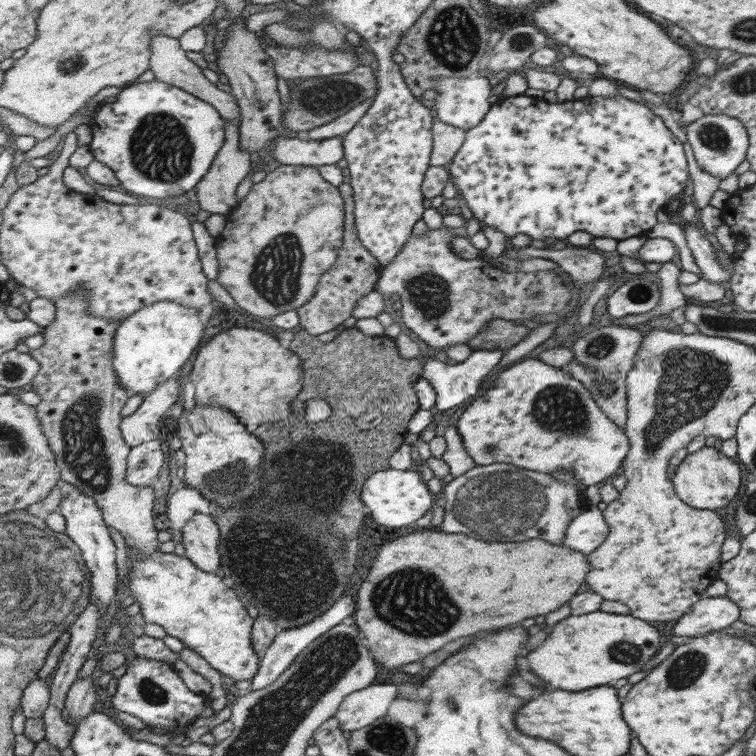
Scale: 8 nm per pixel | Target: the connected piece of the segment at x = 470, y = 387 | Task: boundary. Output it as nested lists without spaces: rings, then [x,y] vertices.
[[[477,349],[462,362],[455,364],[445,364],[437,359],[426,357],[423,362],[423,377],[428,379],[436,388],[436,408],[437,410],[451,410],[463,402],[468,402],[471,396],[477,396],[484,384],[485,378],[501,364],[505,358],[505,349]]]

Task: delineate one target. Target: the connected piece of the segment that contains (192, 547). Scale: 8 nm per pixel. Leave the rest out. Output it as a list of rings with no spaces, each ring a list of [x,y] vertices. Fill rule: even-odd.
[[[195,513],[181,530],[185,555],[195,563],[195,566],[210,573],[221,568],[221,554],[217,552],[221,529],[214,518],[205,513]]]

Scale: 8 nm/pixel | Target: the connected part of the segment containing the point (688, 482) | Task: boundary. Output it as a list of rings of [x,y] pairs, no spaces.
[[[703,447],[697,452],[687,453],[673,463],[670,469],[672,485],[677,495],[687,506],[707,510],[717,510],[727,506],[739,492],[741,474],[739,466],[732,458],[721,454],[717,447]]]

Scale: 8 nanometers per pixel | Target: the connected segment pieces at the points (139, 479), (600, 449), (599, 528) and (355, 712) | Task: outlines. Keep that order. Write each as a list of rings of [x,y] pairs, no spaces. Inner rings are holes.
[[[155,439],[132,448],[128,456],[128,481],[137,486],[147,486],[151,475],[159,475],[165,464],[163,440]]]
[[[525,359],[499,374],[496,385],[487,398],[478,397],[466,407],[457,421],[463,444],[477,465],[509,463],[550,475],[556,470],[570,470],[577,483],[599,486],[628,458],[631,442],[627,430],[613,422],[588,387],[564,367],[555,368],[539,359]]]
[[[596,506],[590,507],[569,525],[563,545],[589,555],[608,540],[609,533],[610,526],[605,522],[604,511]]]
[[[389,683],[371,685],[351,693],[336,712],[340,727],[352,733],[373,724],[388,714],[389,707],[397,698],[397,686]]]

